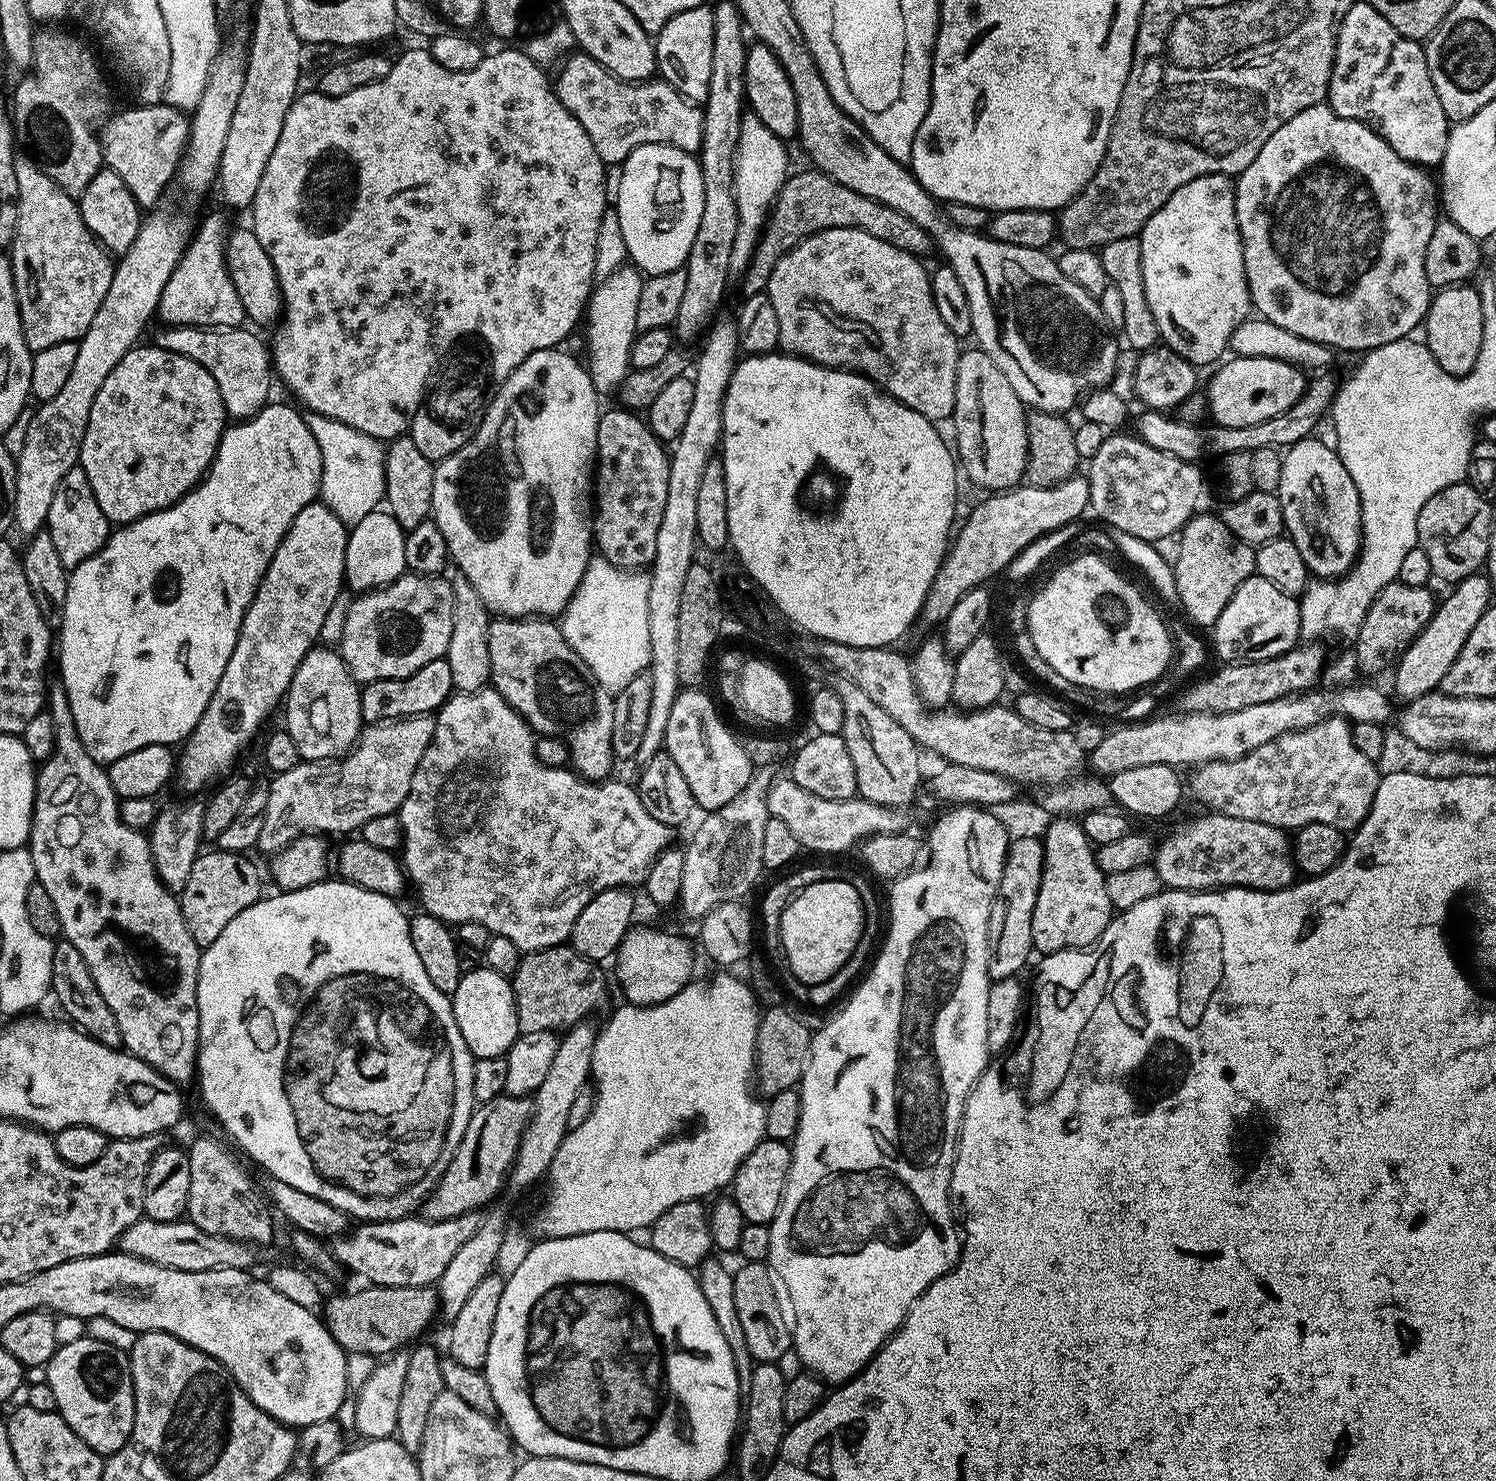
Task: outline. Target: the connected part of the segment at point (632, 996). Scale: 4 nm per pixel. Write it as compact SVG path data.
M633 926L624 935L624 941L614 957L616 976L624 991L624 1000L629 1004L661 1004L678 994L693 979L692 967L696 960L692 948L680 936L663 932L660 928L639 928Z

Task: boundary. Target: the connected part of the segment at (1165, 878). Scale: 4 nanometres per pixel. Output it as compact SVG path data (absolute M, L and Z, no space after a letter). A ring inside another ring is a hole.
M1204 814L1197 820L1180 824L1164 841L1154 848L1154 867L1161 885L1181 892L1210 892L1222 888L1257 888L1273 892L1288 888L1298 876L1296 858L1292 854L1292 840L1283 828L1266 826L1262 822L1246 822L1246 818L1230 818L1219 814Z

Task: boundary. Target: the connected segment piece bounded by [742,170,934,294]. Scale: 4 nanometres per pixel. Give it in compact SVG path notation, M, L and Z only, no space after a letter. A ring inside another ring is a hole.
M811 171L800 172L797 176L796 173L789 175L788 181L782 186L775 202L772 203L768 213L768 222L764 226L764 231L760 233L760 240L756 243L752 262L748 266L748 271L743 273L742 276L745 293L765 291L768 287L770 274L774 270L774 266L778 266L780 259L790 250L794 250L794 246L798 246L803 240L818 234L822 230L861 228L866 230L866 234L874 234L874 238L882 238L882 242L890 242L890 246L898 246L898 250L906 250L914 256L924 258L927 257L928 251L933 251L934 241L932 237L929 236L925 228L918 226L918 222L906 218L906 214L898 214L898 210L894 210L890 206L882 206L882 202L874 202L874 198L866 198L862 194L850 190L850 186L842 186L838 182L834 182L834 178L830 178L822 171Z

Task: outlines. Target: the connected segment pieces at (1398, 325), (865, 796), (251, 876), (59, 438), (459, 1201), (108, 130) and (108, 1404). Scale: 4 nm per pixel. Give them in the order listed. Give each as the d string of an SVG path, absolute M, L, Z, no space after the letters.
M1322 103L1294 114L1294 118L1278 126L1278 130L1266 138L1266 146L1258 150L1254 162L1235 177L1234 183L1248 293L1252 295L1252 308L1260 311L1257 313L1263 319L1274 322L1274 326L1282 326L1282 330L1290 330L1290 334L1298 334L1298 338L1310 338L1310 342L1322 342L1333 350L1341 348L1344 352L1359 354L1411 337L1415 333L1412 331L1423 325L1434 295L1432 283L1426 278L1426 242L1430 242L1430 234L1434 234L1438 219L1438 184L1431 171L1402 158L1373 128L1367 128L1357 120L1342 118L1334 114L1327 103Z
M839 674L833 675L830 687L838 694L845 707L845 724L843 730L846 750L854 758L856 771L856 790L861 800L878 802L878 806L903 809L916 796L920 788L921 749L914 738L866 694L853 680Z
M219 850L201 851L194 862L194 870L190 870L190 882L178 893L182 918L186 922L186 930L190 930L190 938L201 946L207 946L250 906L254 906L262 898L260 892L260 872L247 855L239 852L221 852Z
M180 208L158 213L149 213L143 219L134 242L113 267L110 290L106 290L106 298L102 306L98 306L94 322L90 322L86 334L78 341L78 358L74 358L74 370L70 370L66 386L62 386L54 398L39 405L36 417L24 432L24 445L16 460L16 502L12 507L12 519L15 527L27 534L35 534L45 527L56 487L70 469L77 467L90 406L94 406L94 398L98 390L102 390L102 382L106 382L110 370L122 362L125 354L137 347L139 340L136 339L143 334L152 316L154 320L162 290L166 290L170 274L174 274L198 227L197 217Z
M505 1094L488 1104L480 1104L473 1111L460 1145L451 1153L452 1161L448 1169L439 1173L432 1188L436 1189L423 1197L423 1219L445 1220L474 1212L483 1209L483 1204L490 1203L499 1194L500 1187L505 1187L512 1164L516 1161L524 1131L532 1120L533 1107L529 1097Z
M163 102L159 104L140 104L139 106L135 106L136 108L128 108L125 112L120 112L116 117L113 115L111 119L107 121L103 125L104 133L99 133L99 144L100 150L102 153L102 160L107 167L110 167L114 170L114 174L118 174L118 178L122 178L122 182L126 182L126 190L130 190L130 194L134 194L134 198L136 199L137 204L140 205L141 209L144 210L152 210L155 209L156 203L160 200L160 195L164 192L164 187L167 184L171 185L176 178L176 169L180 165L180 160L184 157L184 148L188 145L188 129L190 127L190 120L187 115L179 108L171 108L168 104Z
M81 1335L81 1340L61 1343L46 1365L46 1382L56 1398L56 1411L101 1456L113 1456L122 1450L134 1430L136 1399L132 1385L132 1365L125 1349L98 1342L93 1336Z

